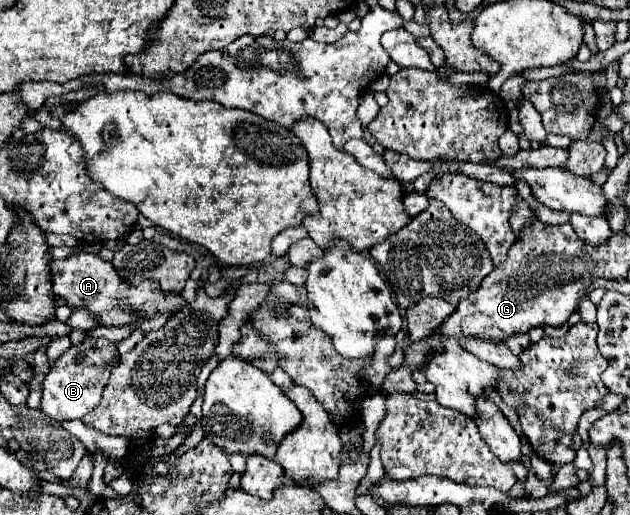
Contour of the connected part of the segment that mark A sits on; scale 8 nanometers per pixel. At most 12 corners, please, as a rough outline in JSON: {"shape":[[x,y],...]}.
{"shape":[[110,261],[50,263],[56,299],[104,327],[188,305],[152,279],[132,285]]}

